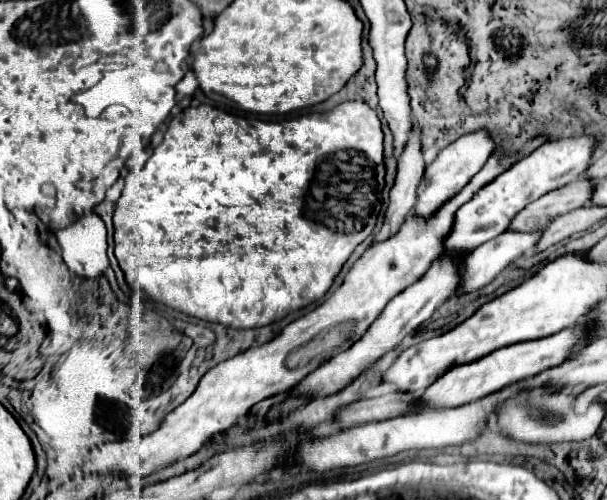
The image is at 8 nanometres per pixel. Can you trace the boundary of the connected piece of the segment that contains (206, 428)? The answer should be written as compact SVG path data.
M539 134L539 136L533 136L531 140L527 140L527 144L523 144L519 150L511 150L511 152L495 150L489 156L489 160L485 162L485 166L465 184L465 188L457 196L447 200L441 208L437 208L429 218L423 218L415 210L411 210L407 214L403 226L399 228L399 232L395 236L367 248L365 254L351 266L343 284L321 306L317 306L309 314L297 318L295 320L297 324L291 322L289 326L285 326L281 330L281 334L275 336L271 342L257 346L257 348L249 348L249 350L217 364L215 368L211 368L201 378L193 396L189 396L181 406L177 406L171 414L165 416L159 430L155 430L153 434L143 436L143 438L109 442L109 444L97 448L97 452L93 452L91 458L87 460L87 464L83 466L83 472L97 472L97 474L103 474L103 472L121 474L123 472L123 474L145 478L145 476L173 464L179 458L187 458L187 456L195 454L211 436L235 426L243 418L243 414L247 410L251 410L257 402L277 396L281 392L287 392L287 388L293 388L297 384L297 370L285 368L285 356L291 350L313 340L321 328L331 328L339 322L345 322L345 320L355 322L355 330L357 330L355 338L359 340L369 330L369 326L381 316L381 310L387 306L387 302L393 300L399 292L403 292L403 288L407 288L415 280L419 280L423 276L423 272L427 272L431 260L435 260L435 256L439 256L443 252L445 240L447 240L447 236L453 228L453 222L455 222L455 212L465 202L469 202L485 184L493 182L499 174L503 174L513 164L517 164L517 160L523 160L525 156L529 156L535 148L539 148L547 140L549 140L549 136Z

